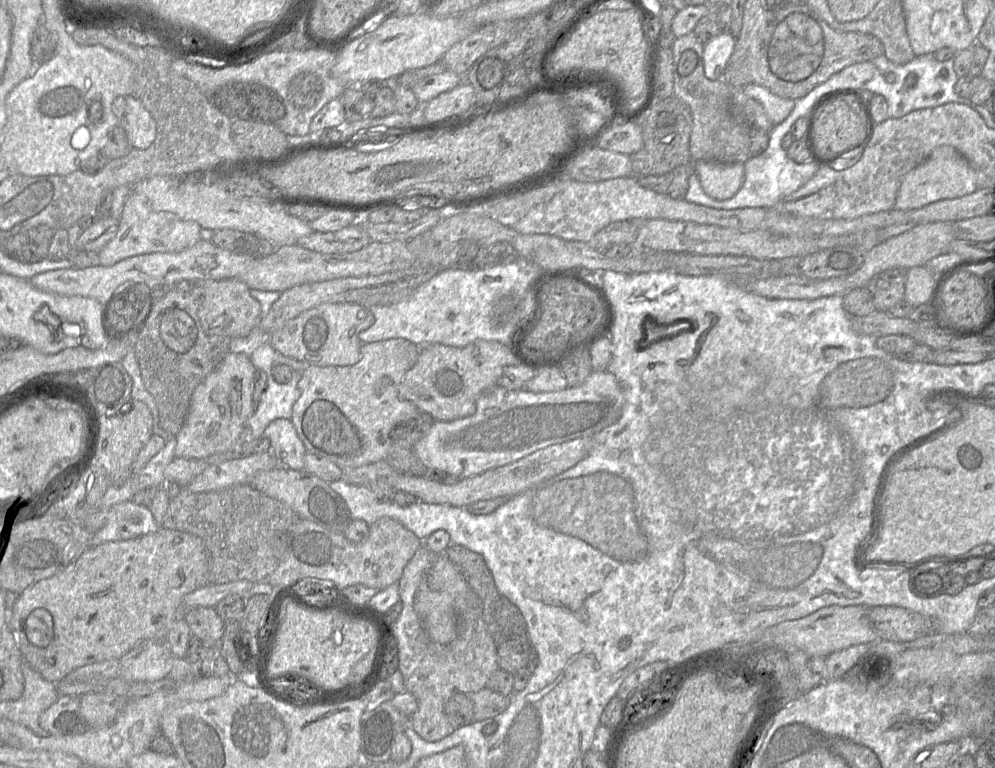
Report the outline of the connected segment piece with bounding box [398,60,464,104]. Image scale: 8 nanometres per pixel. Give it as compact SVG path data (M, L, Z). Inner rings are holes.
M440 60L432 65L407 70L398 77L398 83L411 88L421 104L426 104L441 93L452 90L463 82L463 77L445 68Z

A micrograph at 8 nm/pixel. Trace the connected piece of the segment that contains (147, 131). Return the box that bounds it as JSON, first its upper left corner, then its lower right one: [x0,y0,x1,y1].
[112,95,156,150]

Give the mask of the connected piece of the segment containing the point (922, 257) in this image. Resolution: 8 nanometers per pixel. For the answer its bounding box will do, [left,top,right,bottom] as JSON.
[847,221,956,284]

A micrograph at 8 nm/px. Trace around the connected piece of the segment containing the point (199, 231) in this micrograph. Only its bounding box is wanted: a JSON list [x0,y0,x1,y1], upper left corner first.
[98,191,203,267]

